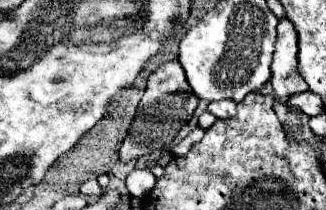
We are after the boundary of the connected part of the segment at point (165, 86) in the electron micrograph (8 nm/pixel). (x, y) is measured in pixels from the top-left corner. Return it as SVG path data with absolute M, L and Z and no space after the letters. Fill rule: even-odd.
M177 60L161 64L155 72L151 72L147 80L147 90L139 102L137 114L131 122L129 136L123 140L119 148L119 160L131 162L145 154L163 150L171 144L171 140L177 136L177 132L191 120L199 100L193 92L189 92L189 84L185 78L185 72L181 70L181 64Z

